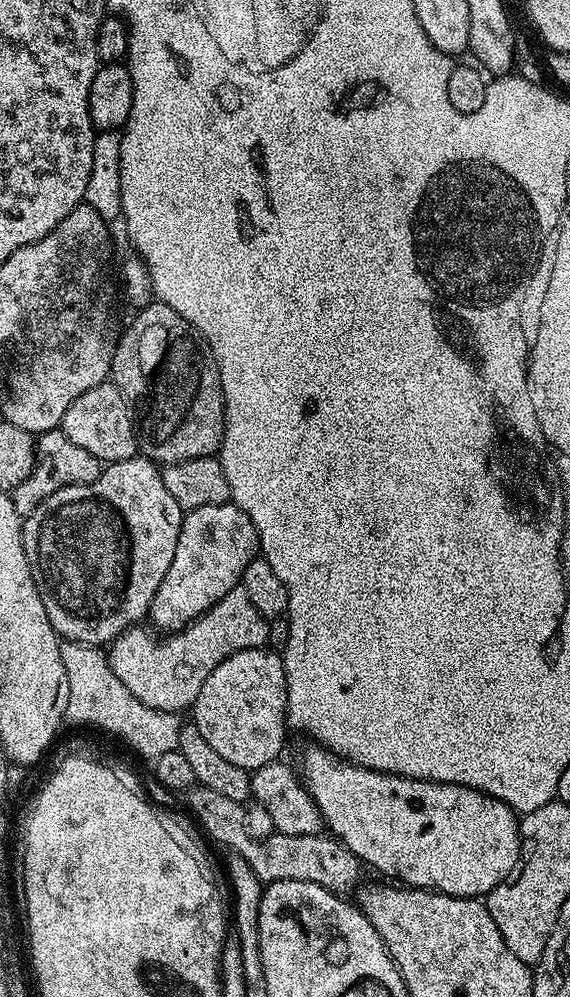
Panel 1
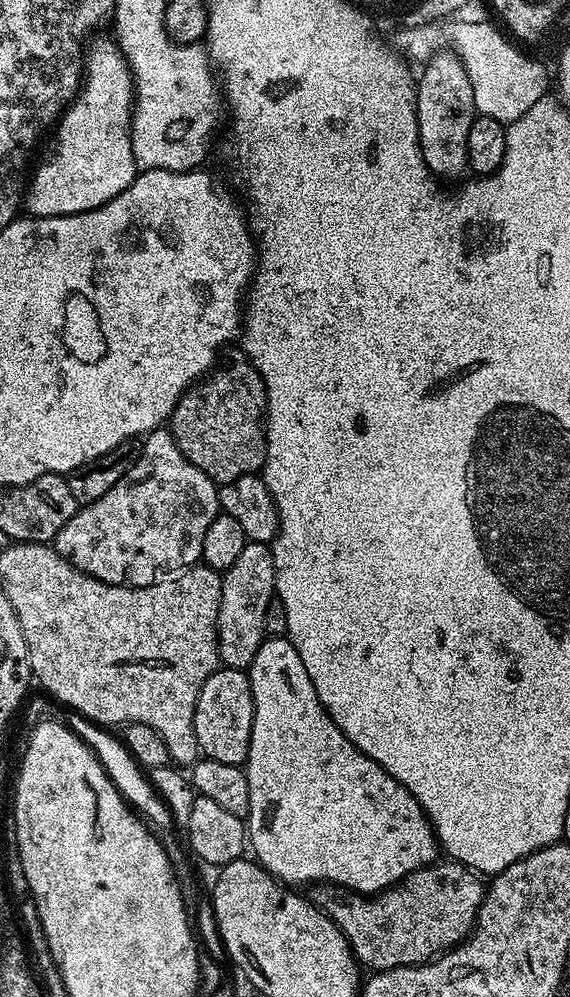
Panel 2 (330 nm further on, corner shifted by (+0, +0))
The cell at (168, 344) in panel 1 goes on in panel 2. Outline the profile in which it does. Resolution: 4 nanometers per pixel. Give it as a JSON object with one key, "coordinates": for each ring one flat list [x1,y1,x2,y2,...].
{"coordinates":[[243,354,232,356,224,365,208,373,203,382,197,382,181,396,170,417,172,441,178,450,198,470,206,473,217,485,229,484,243,476,259,473,264,466,264,417,268,410,266,386,255,366]]}

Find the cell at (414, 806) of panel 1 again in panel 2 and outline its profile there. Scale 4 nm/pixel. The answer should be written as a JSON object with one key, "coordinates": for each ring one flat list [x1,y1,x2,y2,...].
{"coordinates":[[266,638,262,642,262,646,258,646,258,654,254,654,254,662,246,670,248,673,248,681,250,682,250,690,252,691,252,701,256,709,254,710,254,722,252,723,252,733,250,734,250,750,248,751,248,759,246,761,246,771,248,774,248,781,250,782,250,806,248,807,248,815,246,817,246,840,250,845,250,852,258,861,260,867,265,868,270,875,275,876,277,880,283,882,288,886,300,886,296,884,312,884,317,882,331,882,341,888,348,888,352,892,359,892,361,894,379,894,386,888,393,887,400,883,404,877,411,874,411,872,418,871,419,868,427,868,437,863,438,856,438,841,436,833,432,830,432,823,428,821,428,815,422,810,422,806,410,794,410,790,406,790,406,786,402,786,392,777,385,768,378,766,378,762,374,762,366,754,362,754,350,742,350,738,346,738,346,734,342,734,342,730,336,728,336,723,330,718,330,714,326,714,326,710,322,706,322,702,318,702,318,694,314,690,314,682,310,682,310,674,306,674,306,666,302,666,302,658,298,658,298,650,294,650,294,646,287,638]]}

